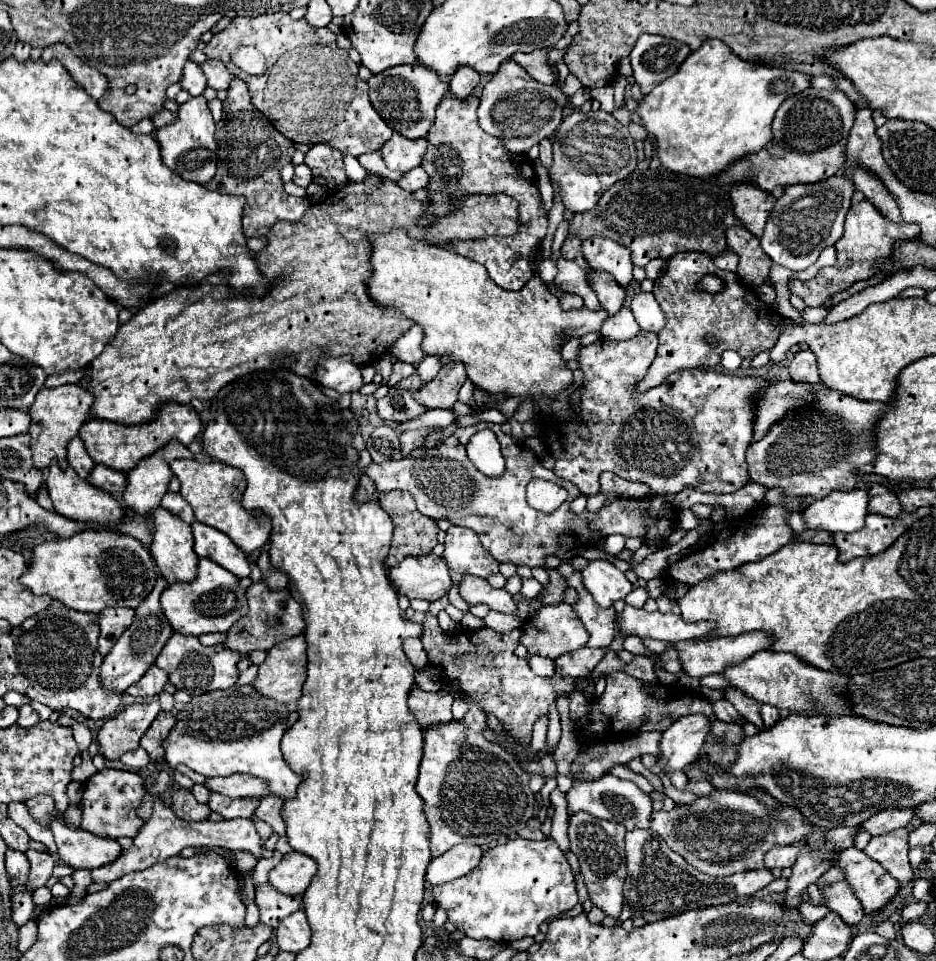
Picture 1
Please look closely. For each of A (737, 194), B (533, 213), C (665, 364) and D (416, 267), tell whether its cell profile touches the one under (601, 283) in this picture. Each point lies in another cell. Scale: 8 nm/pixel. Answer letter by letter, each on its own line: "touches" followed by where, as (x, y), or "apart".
A: apart
B: apart
C: apart
D: touches (605, 310)

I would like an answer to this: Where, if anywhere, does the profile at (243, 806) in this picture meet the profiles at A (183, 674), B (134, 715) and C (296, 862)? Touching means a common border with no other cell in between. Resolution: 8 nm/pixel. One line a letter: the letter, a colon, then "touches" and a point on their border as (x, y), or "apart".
A: apart
B: apart
C: apart

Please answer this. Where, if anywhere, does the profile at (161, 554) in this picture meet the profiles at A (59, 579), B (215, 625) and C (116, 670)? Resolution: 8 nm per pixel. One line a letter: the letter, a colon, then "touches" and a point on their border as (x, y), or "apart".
A: touches (152, 560)
B: touches (192, 580)
C: touches (164, 577)

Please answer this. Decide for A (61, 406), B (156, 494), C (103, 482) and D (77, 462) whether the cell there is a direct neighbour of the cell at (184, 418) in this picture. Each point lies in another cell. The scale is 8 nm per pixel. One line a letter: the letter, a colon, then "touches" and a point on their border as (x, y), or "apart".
A: touches (82, 424)
B: touches (157, 451)
C: touches (111, 467)
D: touches (86, 449)

